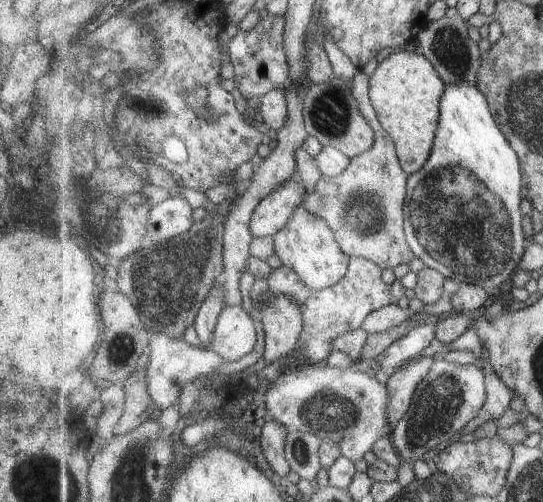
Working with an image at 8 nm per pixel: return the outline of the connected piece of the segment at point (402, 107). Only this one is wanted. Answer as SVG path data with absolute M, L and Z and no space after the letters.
M397 50L385 59L371 80L371 97L383 127L395 140L403 169L411 176L422 170L434 154L442 120L442 101L448 85L438 68L423 53Z

